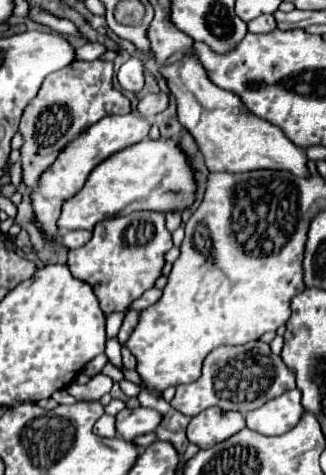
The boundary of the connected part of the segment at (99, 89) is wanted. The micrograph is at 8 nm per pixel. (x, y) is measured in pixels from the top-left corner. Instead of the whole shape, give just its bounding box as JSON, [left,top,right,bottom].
[19,60,131,188]

